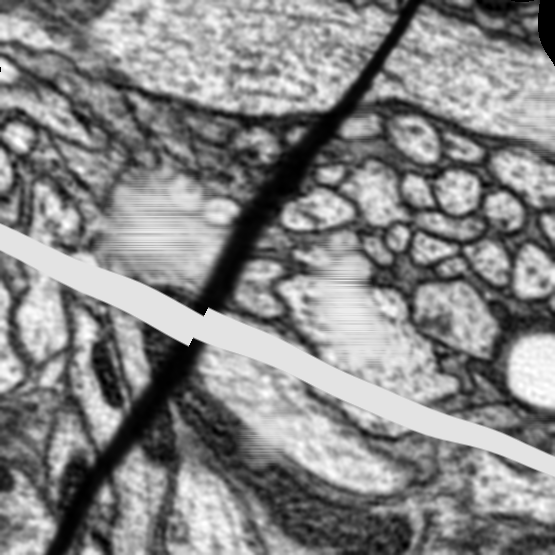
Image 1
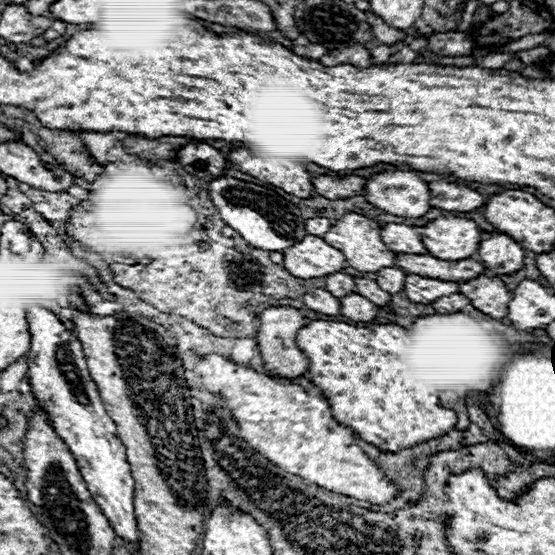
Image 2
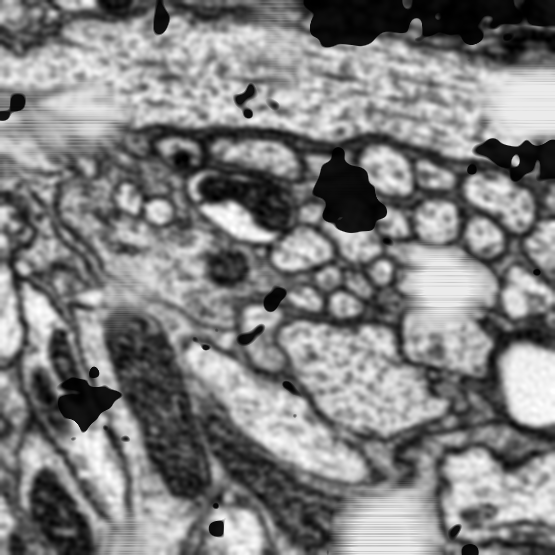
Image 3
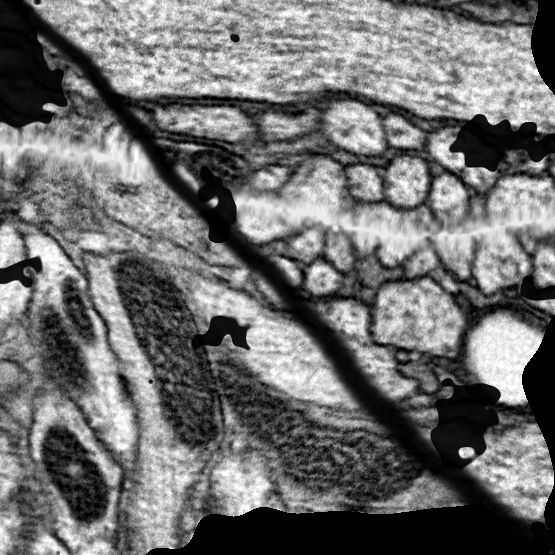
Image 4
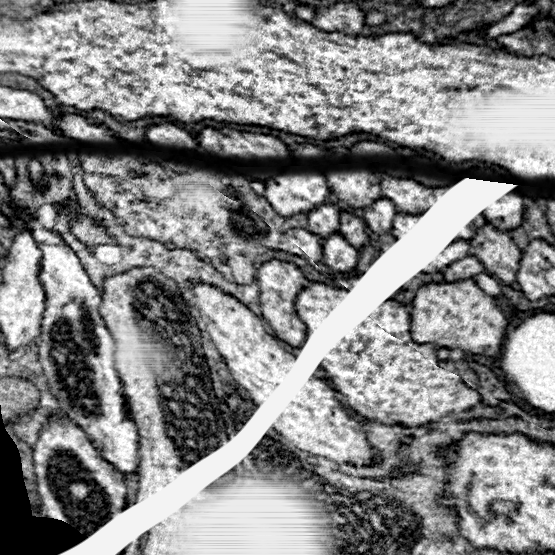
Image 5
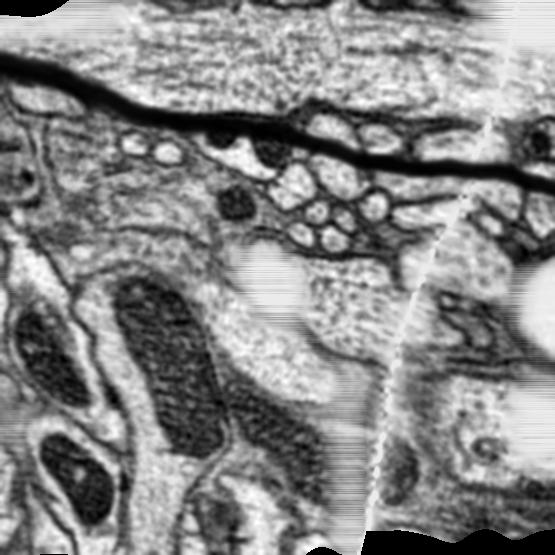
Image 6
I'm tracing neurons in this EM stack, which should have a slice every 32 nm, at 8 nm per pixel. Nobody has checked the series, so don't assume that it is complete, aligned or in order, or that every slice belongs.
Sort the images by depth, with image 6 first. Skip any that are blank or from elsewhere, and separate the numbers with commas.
6, 5, 4, 3, 2, 1

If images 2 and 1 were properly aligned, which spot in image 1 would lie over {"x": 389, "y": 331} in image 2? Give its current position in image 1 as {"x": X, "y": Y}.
{"x": 384, "y": 293}

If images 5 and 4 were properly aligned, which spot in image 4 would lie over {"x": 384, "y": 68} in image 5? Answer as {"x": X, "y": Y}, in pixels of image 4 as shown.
{"x": 346, "y": 22}

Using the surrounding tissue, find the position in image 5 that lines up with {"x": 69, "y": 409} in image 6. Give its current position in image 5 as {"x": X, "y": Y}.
{"x": 84, "y": 424}

